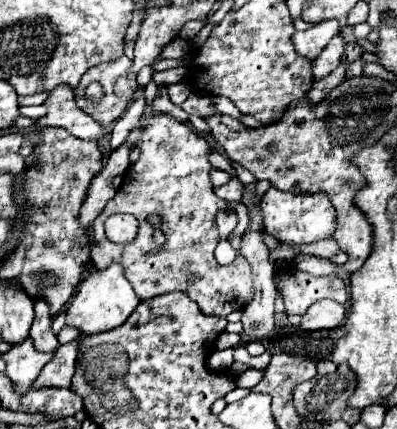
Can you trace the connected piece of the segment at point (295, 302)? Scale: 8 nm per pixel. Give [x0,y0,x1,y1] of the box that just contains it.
[280,266,348,314]

